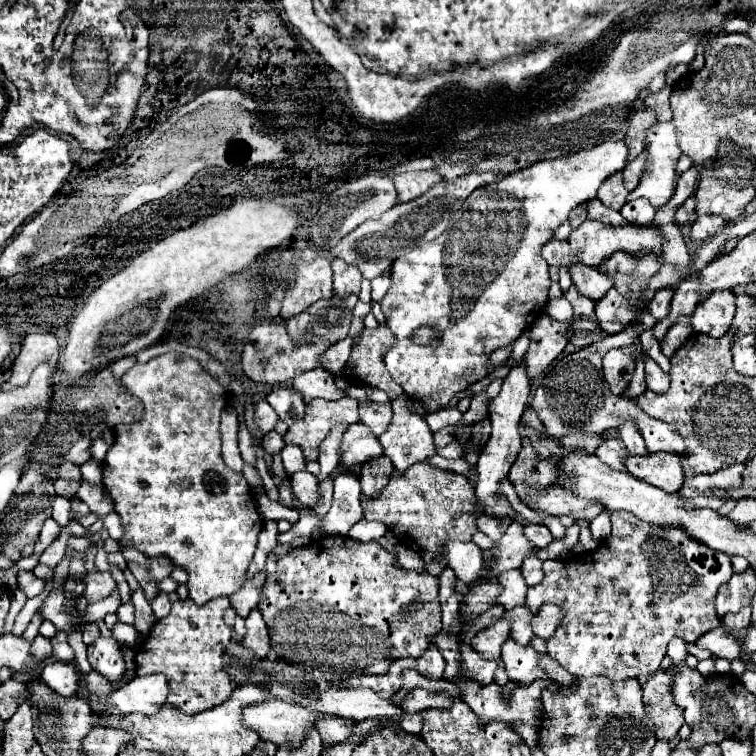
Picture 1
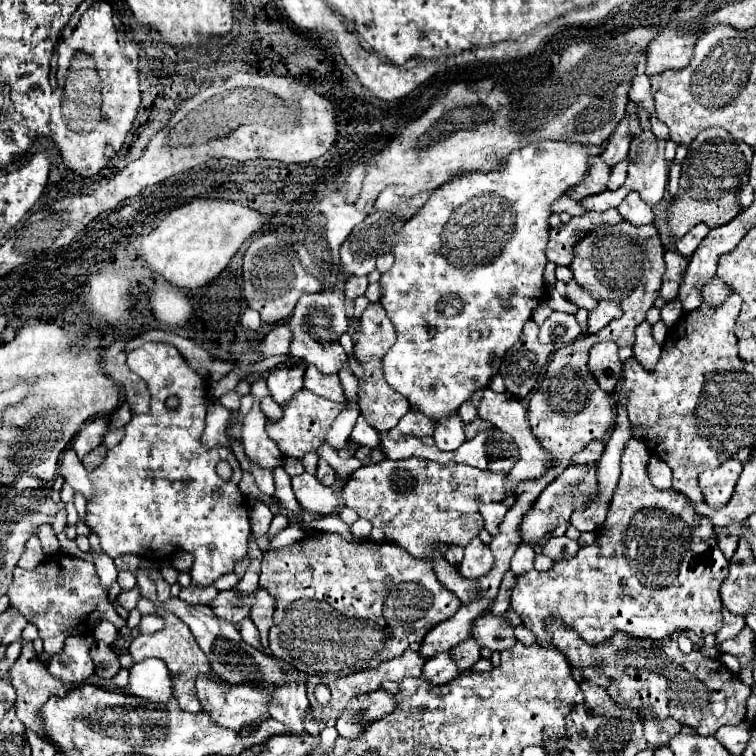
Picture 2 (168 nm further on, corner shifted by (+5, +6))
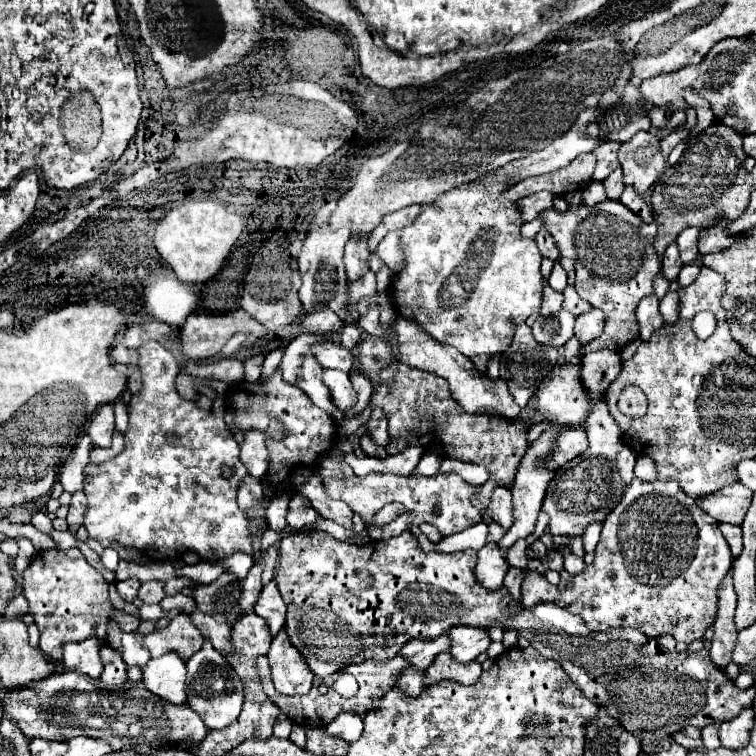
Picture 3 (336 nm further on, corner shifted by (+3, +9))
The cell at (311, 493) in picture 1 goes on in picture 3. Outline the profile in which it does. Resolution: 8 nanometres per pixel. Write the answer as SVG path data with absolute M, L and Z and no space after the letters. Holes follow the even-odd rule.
M318 474L310 476L310 482L300 486L300 492L310 498L314 510L318 510L318 514L322 518L328 518L328 520L334 520L336 524L344 526L344 528L350 528L352 530L352 510L344 504L344 502L338 502L338 500L332 500L324 486L322 486L322 478Z

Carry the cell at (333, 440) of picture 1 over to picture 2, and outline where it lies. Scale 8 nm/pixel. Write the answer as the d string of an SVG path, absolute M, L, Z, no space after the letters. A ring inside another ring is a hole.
M348 405L338 417L336 421L330 425L328 433L326 433L326 445L332 445L334 449L342 449L350 437L350 431L352 431L352 425L356 423L360 411L356 405Z

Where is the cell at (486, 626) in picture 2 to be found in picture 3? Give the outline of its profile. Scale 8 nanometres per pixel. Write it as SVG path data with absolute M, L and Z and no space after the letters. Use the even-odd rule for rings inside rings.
M454 626L448 634L450 634L450 654L454 654L458 662L472 662L478 654L486 652L490 644L488 632L480 628Z

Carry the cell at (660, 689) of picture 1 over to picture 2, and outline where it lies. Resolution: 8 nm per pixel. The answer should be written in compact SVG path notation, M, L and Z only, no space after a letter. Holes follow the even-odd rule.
M644 711L644 735L646 741L654 747L668 745L670 737L674 737L680 731L680 723L676 719L658 719L650 711Z

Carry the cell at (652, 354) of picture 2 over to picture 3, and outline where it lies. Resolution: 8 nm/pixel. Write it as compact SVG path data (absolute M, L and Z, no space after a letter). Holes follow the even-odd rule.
M650 294L650 296L642 298L642 302L636 308L636 316L640 322L640 338L648 340L652 336L652 332L664 324L664 318L658 310L658 296Z

